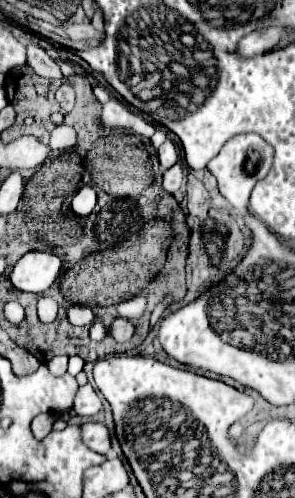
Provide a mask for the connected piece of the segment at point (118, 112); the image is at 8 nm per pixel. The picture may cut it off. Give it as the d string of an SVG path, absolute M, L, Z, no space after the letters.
M111 98L105 106L103 106L103 114L101 120L105 126L115 126L115 128L127 128L133 130L135 134L141 134L145 138L151 138L155 134L155 126L145 122L141 116L133 114L129 108L125 108L119 100Z

